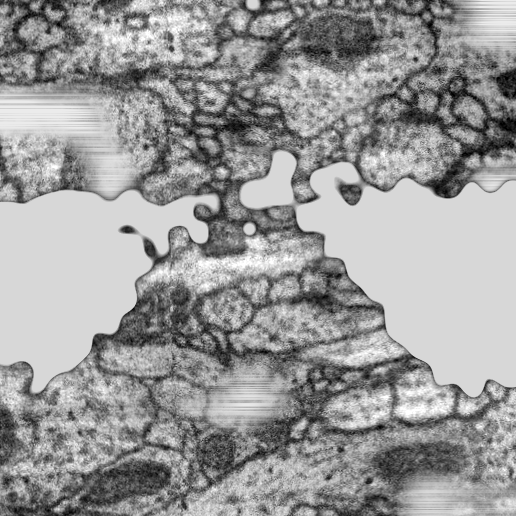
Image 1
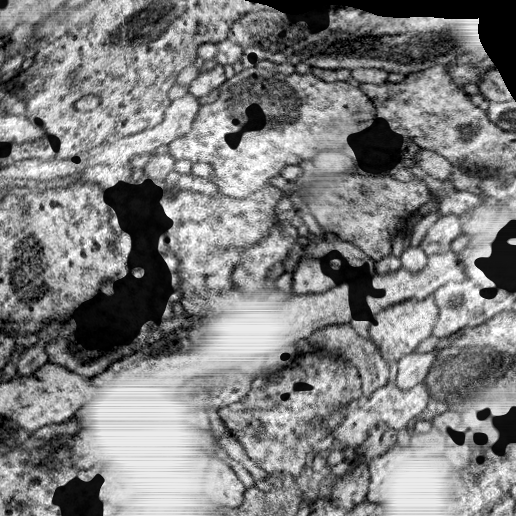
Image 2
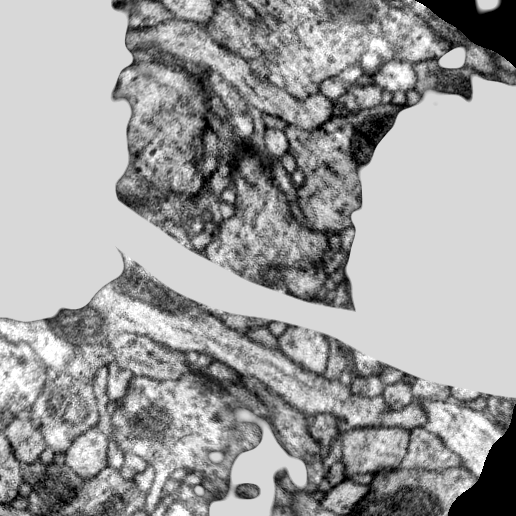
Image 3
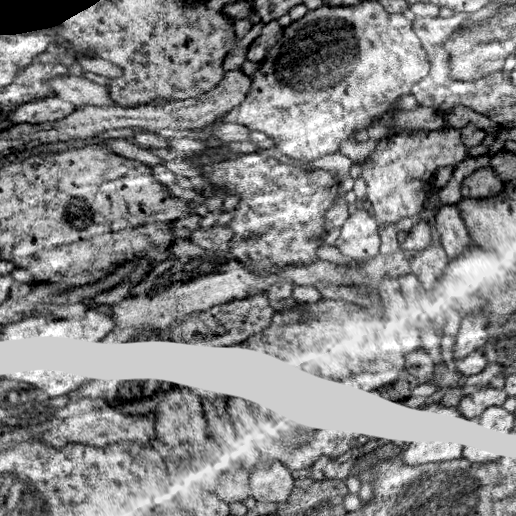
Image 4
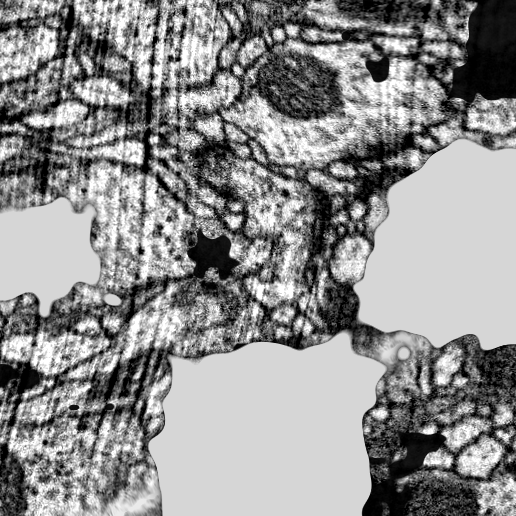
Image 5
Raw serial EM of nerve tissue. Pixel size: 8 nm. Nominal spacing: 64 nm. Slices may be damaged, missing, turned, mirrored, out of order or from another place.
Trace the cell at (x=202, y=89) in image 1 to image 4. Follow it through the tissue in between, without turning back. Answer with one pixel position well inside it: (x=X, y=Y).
(x=229, y=133)

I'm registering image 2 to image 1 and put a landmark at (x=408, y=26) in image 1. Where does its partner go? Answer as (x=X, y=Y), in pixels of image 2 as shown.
(x=338, y=92)

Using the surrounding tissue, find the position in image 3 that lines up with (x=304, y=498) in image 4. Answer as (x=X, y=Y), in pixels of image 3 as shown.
(x=102, y=490)

